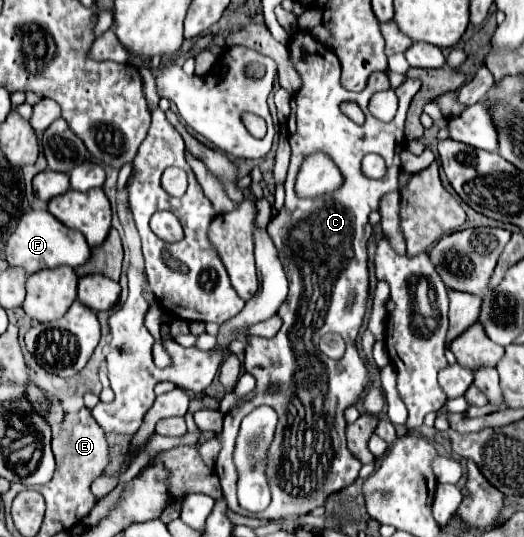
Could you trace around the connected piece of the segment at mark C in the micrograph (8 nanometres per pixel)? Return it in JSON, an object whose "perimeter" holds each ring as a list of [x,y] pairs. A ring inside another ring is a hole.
{"perimeter":[[[298,32],[292,36],[290,40],[290,60],[294,62],[298,74],[302,76],[302,88],[298,94],[292,96],[292,114],[288,118],[288,132],[290,132],[290,146],[292,146],[292,160],[290,160],[290,168],[288,168],[288,176],[286,176],[286,204],[282,206],[282,210],[276,214],[276,218],[272,218],[272,222],[268,224],[268,234],[274,240],[278,254],[280,254],[280,262],[284,264],[288,282],[290,282],[290,292],[286,302],[280,306],[278,314],[282,318],[282,328],[278,330],[278,334],[274,338],[250,338],[248,340],[248,348],[246,348],[246,358],[244,358],[244,368],[246,372],[250,372],[256,378],[256,396],[252,400],[248,400],[242,408],[238,410],[230,410],[224,418],[224,428],[220,432],[222,436],[222,450],[220,456],[216,460],[214,472],[220,478],[220,486],[224,492],[224,500],[228,504],[230,510],[242,514],[242,516],[252,516],[252,518],[266,518],[266,520],[274,520],[274,518],[282,518],[288,514],[308,514],[310,510],[314,510],[316,506],[322,506],[326,502],[326,498],[332,492],[338,492],[346,486],[350,486],[362,464],[350,454],[350,450],[346,448],[346,436],[344,436],[344,410],[348,406],[354,406],[360,400],[360,394],[366,388],[368,382],[368,370],[356,350],[356,336],[358,330],[362,326],[364,320],[364,310],[366,310],[366,298],[368,298],[368,256],[366,256],[366,240],[372,234],[372,226],[368,224],[368,214],[378,210],[380,206],[380,198],[388,192],[398,190],[398,174],[400,174],[400,158],[398,152],[402,150],[402,142],[404,140],[404,120],[406,120],[406,110],[410,106],[410,100],[414,98],[414,94],[420,88],[420,80],[412,80],[408,78],[400,88],[396,88],[396,96],[398,96],[398,112],[394,116],[392,122],[382,122],[378,118],[374,118],[368,110],[368,102],[376,92],[382,90],[390,90],[390,80],[386,72],[374,72],[368,80],[368,86],[362,92],[348,92],[342,88],[340,84],[340,62],[336,58],[334,52],[330,52],[322,42],[314,40],[310,34],[306,32]],[[344,100],[352,100],[356,104],[360,104],[360,108],[366,114],[366,122],[362,126],[354,124],[348,116],[344,116],[340,112],[340,102]],[[312,152],[326,152],[342,170],[344,174],[344,184],[338,192],[330,194],[330,196],[322,196],[316,200],[302,200],[296,196],[294,186],[296,174],[300,168],[302,158],[306,158]],[[368,154],[380,154],[386,160],[388,172],[382,180],[370,180],[362,174],[362,158]],[[326,332],[338,332],[344,340],[346,340],[346,354],[340,360],[330,360],[326,354],[320,352],[318,348],[318,340],[320,336],[324,336]],[[270,382],[278,382],[280,390],[276,394],[268,394],[264,390],[266,384]],[[268,404],[278,412],[278,430],[276,430],[276,438],[270,446],[270,464],[268,464],[268,480],[270,480],[270,488],[272,488],[272,502],[266,508],[266,512],[260,514],[252,514],[246,512],[244,508],[240,508],[238,500],[236,500],[236,468],[232,462],[232,452],[234,452],[234,442],[238,436],[238,428],[240,428],[240,420],[250,414],[254,408]]]}

